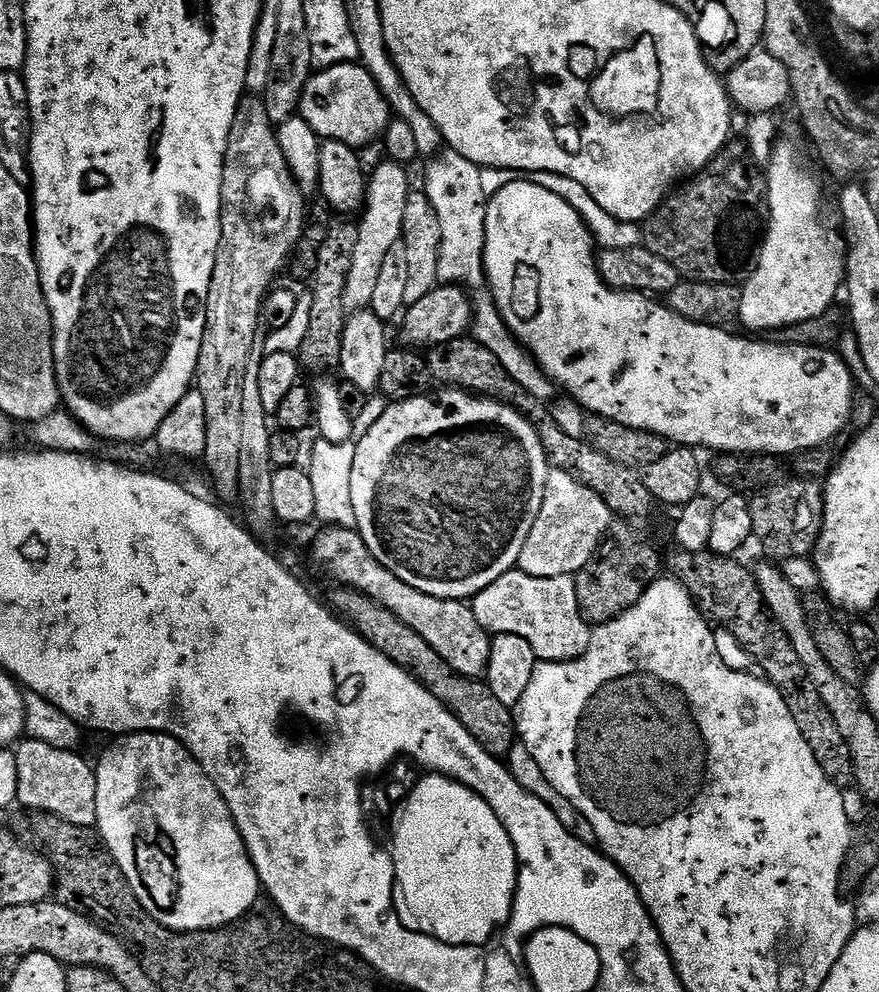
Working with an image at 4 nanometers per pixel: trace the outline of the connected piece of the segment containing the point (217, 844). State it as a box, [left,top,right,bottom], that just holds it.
[95,732,262,933]

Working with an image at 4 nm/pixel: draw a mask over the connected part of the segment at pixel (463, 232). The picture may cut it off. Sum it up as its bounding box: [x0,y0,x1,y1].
[422,150,558,402]

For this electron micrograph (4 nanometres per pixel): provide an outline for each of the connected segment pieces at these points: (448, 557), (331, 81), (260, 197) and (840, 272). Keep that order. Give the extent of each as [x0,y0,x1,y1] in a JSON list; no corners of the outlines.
[[350,390,550,601],[298,62,394,150],[194,94,305,501],[739,143,846,334]]

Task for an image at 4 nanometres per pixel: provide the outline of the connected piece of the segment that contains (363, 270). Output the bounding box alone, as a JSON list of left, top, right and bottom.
[344,163,410,310]

